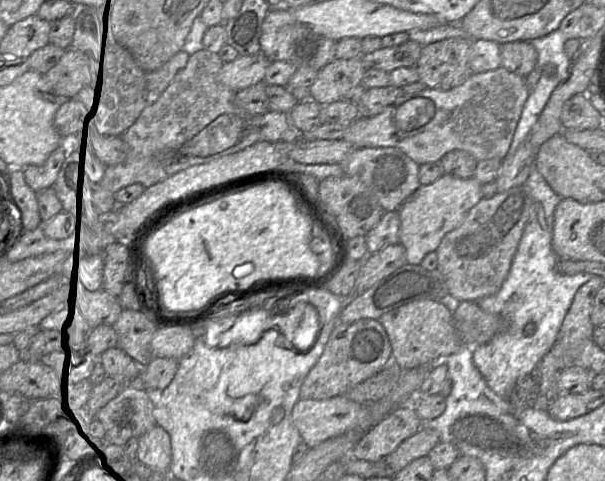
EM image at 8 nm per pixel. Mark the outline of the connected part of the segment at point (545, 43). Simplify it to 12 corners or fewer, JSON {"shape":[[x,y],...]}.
{"shape":[[560,30],[529,41],[537,51],[537,85],[525,102],[507,155],[538,121],[572,60]]}

